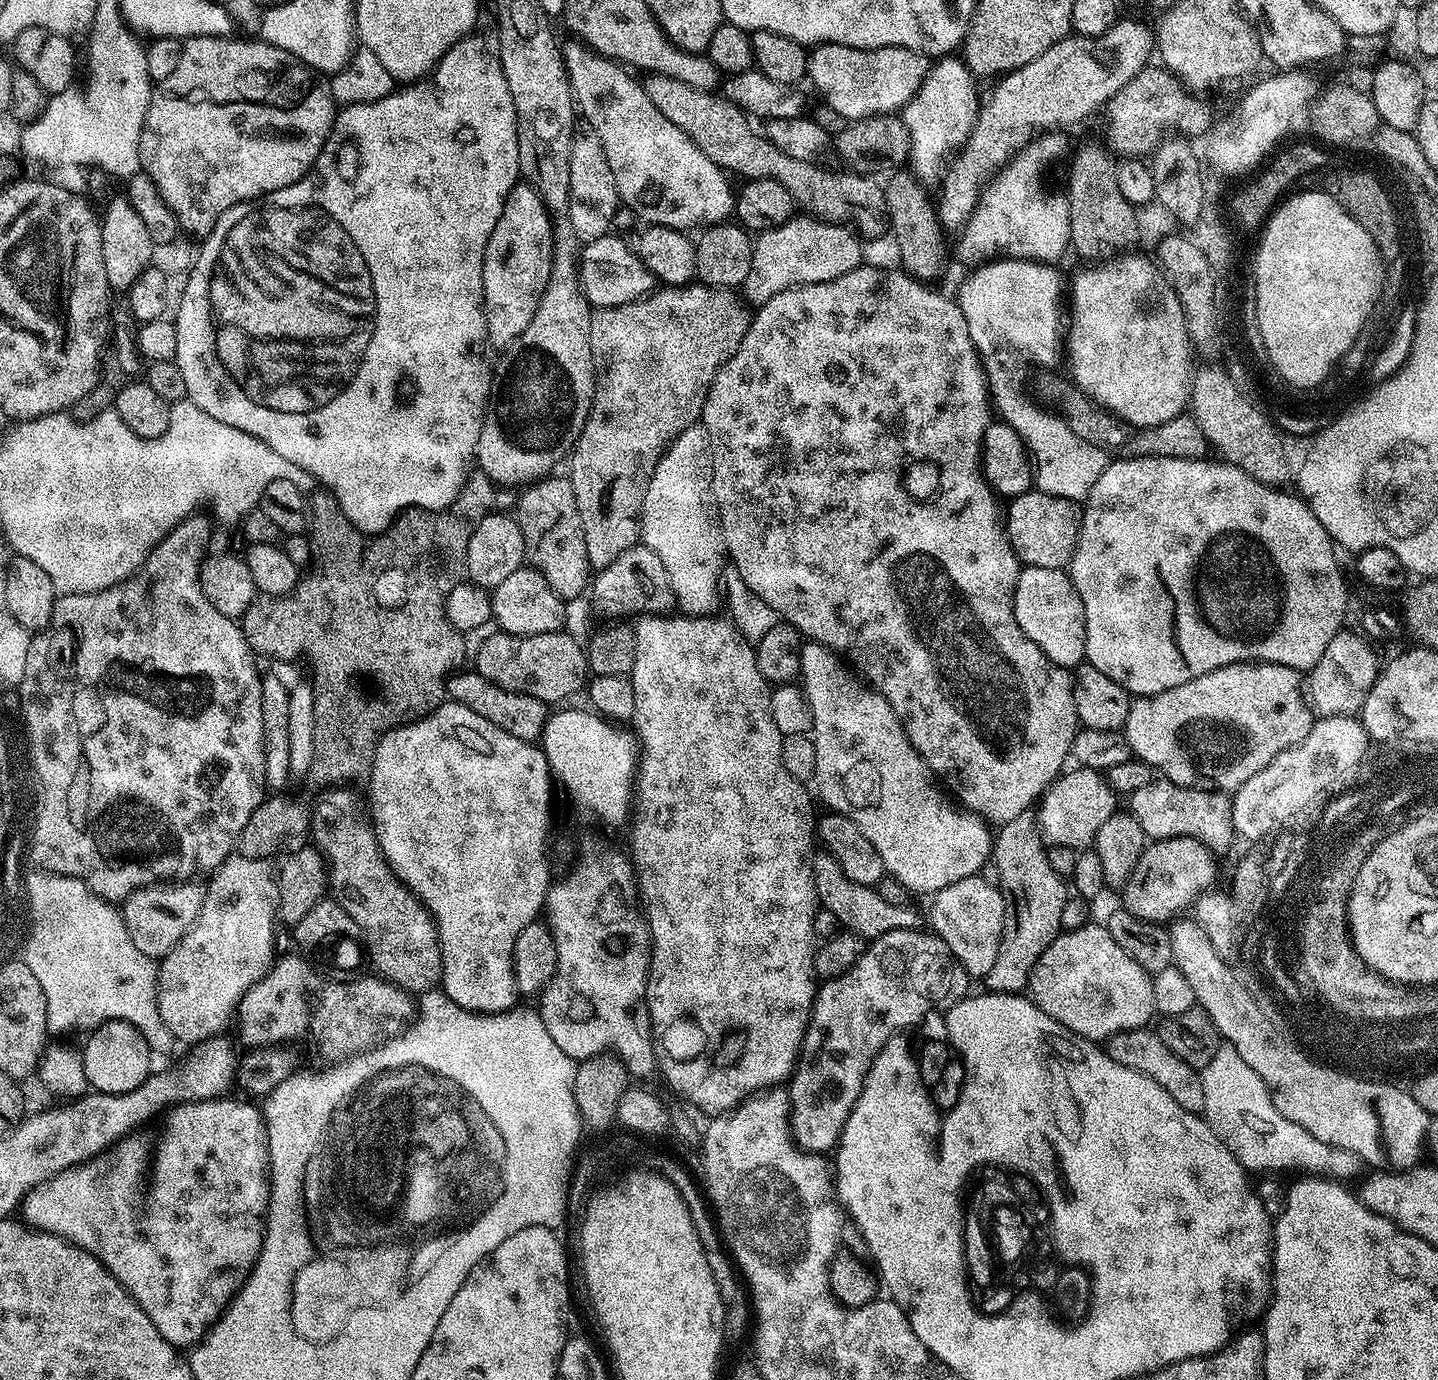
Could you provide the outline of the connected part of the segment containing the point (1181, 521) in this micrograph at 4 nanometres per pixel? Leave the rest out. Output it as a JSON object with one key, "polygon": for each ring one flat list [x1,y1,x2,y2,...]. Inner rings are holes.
{"polygon":[[1113,459,1106,470,1102,470,1102,478,1094,482,1082,504,1080,533,1072,555,1070,575,1073,586,1078,590,1078,598,1082,598,1086,618,1086,660,1094,666,1094,670,1102,670,1106,678,1114,678,1114,682,1118,682,1118,686,1125,688,1133,697,1157,696,1174,686,1182,686,1182,682,1190,682,1202,674,1210,674,1231,664,1281,664,1304,674,1316,665,1322,654,1326,654,1326,646,1330,646,1330,642,1345,627,1348,588,1344,585,1344,572,1336,557,1338,548,1326,526,1322,526,1314,510,1310,510,1308,502,1290,492,1258,482,1233,464,1212,459]]}

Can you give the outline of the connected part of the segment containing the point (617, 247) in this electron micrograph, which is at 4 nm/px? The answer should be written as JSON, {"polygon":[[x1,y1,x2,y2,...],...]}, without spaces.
{"polygon":[[609,234,597,240,587,241,583,245,578,257,578,267,580,270,580,285,584,291,584,297,588,300,593,309,597,308,617,308,623,304,631,304,641,300,652,292,648,287,648,275,652,272,641,262,639,255,630,249,624,240,619,240,615,234]]}

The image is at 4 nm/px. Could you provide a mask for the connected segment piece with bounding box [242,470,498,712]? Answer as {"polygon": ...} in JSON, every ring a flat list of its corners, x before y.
{"polygon":[[473,471,460,487,460,492,456,500,445,508,410,508,400,513,393,519,392,524,385,532,369,534,360,532,352,524,350,518,346,516,340,504,332,493,327,490,320,490,311,497,310,500,310,533,312,532,312,552,316,555,316,569,312,573,305,575,294,586,294,590,286,596,266,596,257,595,256,599,250,602,250,606,244,611,242,617,242,627,244,636,248,640,248,645,253,652,261,657,273,656,276,660,296,660,305,652,308,660,312,663,312,672,316,675,315,683,321,684,324,688,344,688,351,682,352,676,376,676,376,680,384,688,392,688,388,696,392,699,392,704,398,711,404,712,416,700,416,692,412,688,440,688,445,687,449,675,461,667,464,660,464,640,465,633,459,632,448,620,448,615,444,609,446,598,454,586,465,579,468,563,466,562,466,550,470,546,470,534,486,518,489,512,497,507,496,504,497,485,485,472]]}

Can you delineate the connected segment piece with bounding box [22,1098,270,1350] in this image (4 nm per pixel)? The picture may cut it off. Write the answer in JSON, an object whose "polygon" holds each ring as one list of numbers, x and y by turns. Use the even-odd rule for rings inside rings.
{"polygon":[[229,1098,214,1100,197,1100,195,1102,181,1102,171,1109,168,1121,164,1124,164,1133,160,1136,160,1145,156,1148,156,1208,148,1212,148,1225,144,1228,144,1236,140,1233,140,1212,136,1209,136,1199,140,1196,140,1183,144,1180,144,1167,148,1164,148,1148,139,1140,136,1134,129,1134,117,1140,102,1158,93,1158,84,1164,75,1164,73,1168,62,1170,57,1176,52,1176,38,1187,31,1188,22,1201,22,1220,27,1227,37,1232,48,1232,52,1236,60,1236,72,1244,77,1244,94,1258,98,1258,110,1270,114,1278,138,1302,138,1306,148,1315,150,1322,166,1338,166,1342,177,1350,188,1350,199,1344,208,1329,219,1320,228,1303,232,1301,237,1290,252,1266,264,1241,264,1217,268,1210,268,1190,270,1187,268,1158,268,1145,266,1143,266,1125,261,1109,250,1104,238,1104]]}

